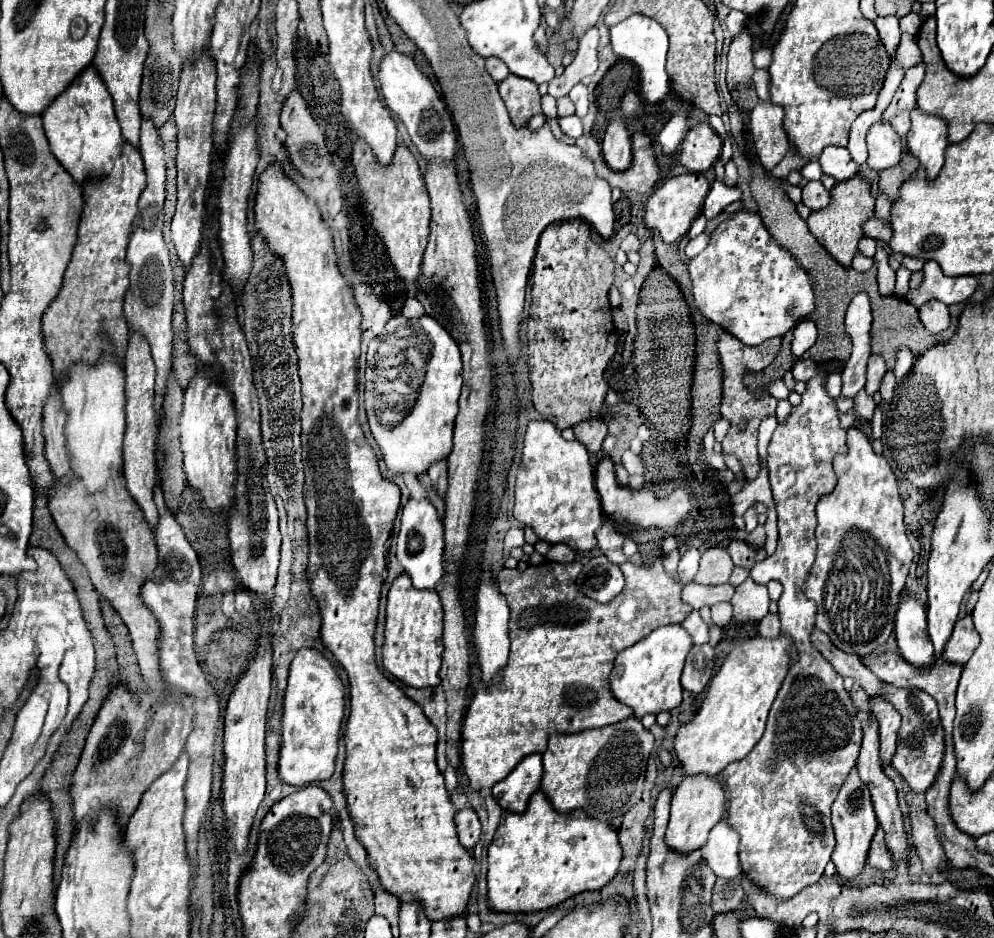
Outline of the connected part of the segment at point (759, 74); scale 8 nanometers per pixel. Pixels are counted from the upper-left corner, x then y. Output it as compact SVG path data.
M756 70L756 72L754 72L754 86L756 86L756 94L758 94L760 100L768 100L768 98L770 98L768 84L770 84L770 74L768 74L768 70Z

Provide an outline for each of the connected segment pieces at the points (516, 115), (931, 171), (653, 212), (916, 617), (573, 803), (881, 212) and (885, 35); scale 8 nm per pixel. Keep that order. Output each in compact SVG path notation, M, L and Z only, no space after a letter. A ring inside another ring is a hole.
M510 74L498 84L498 90L516 126L524 126L534 114L542 112L538 86L532 80L524 80L520 76Z
M918 106L910 112L912 128L908 132L908 150L926 168L928 178L936 178L944 164L944 150L948 146L948 124L936 114L922 112Z
M682 174L676 178L668 178L660 186L660 190L656 190L652 198L646 202L644 222L650 230L656 230L664 242L672 244L688 232L694 218L702 212L706 194L708 194L708 180L704 178L704 174Z
M902 596L896 612L896 638L904 660L916 668L928 668L934 662L934 648L928 638L926 610L914 596Z
M638 718L576 734L550 734L548 750L542 754L544 776L540 790L556 812L584 810L590 818L612 822L624 816L640 798L646 760L654 748L654 736Z
M880 195L876 198L875 201L875 212L876 216L880 218L884 224L888 224L888 220L890 219L890 208L891 202L885 195Z
M884 16L884 18L876 18L874 20L876 24L876 30L880 34L880 40L890 56L890 62L894 60L894 54L896 54L896 48L900 44L900 26L898 26L898 18L896 16Z

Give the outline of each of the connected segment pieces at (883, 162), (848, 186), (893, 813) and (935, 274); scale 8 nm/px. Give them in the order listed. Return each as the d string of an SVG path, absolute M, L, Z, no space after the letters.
M874 122L868 130L868 166L876 172L892 168L902 156L902 142L890 122Z
M856 174L856 176L852 176L852 180L836 182L836 186L830 190L830 194L832 194L830 204L826 208L810 214L808 228L814 232L814 236L820 240L820 244L842 266L850 266L852 258L858 250L858 240L862 238L862 224L874 212L874 198L870 194L870 182L862 174Z
M870 716L864 724L864 740L862 740L862 748L860 748L860 756L858 756L858 762L856 762L856 768L858 768L858 774L860 774L860 780L870 788L870 794L872 794L872 804L874 804L874 810L876 810L876 818L880 822L880 826L884 828L886 832L886 844L894 856L894 862L896 862L896 868L900 862L906 862L908 860L908 834L904 830L904 820L902 820L902 812L900 812L900 806L898 806L898 796L896 796L896 788L894 788L894 782L884 774L882 770L882 764L880 764L880 758L878 758L878 724L876 724L876 718Z
M928 260L922 272L924 272L922 284L916 290L910 290L906 296L908 302L912 302L916 308L924 306L932 298L944 304L964 302L974 294L978 284L976 276L956 276L956 278L946 276L934 260Z

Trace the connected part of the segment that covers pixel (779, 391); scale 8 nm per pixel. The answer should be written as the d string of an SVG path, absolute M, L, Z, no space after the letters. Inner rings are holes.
M772 378L772 380L768 382L768 392L770 392L776 400L788 398L788 394L790 394L790 390L786 388L786 384L784 384L782 378Z

